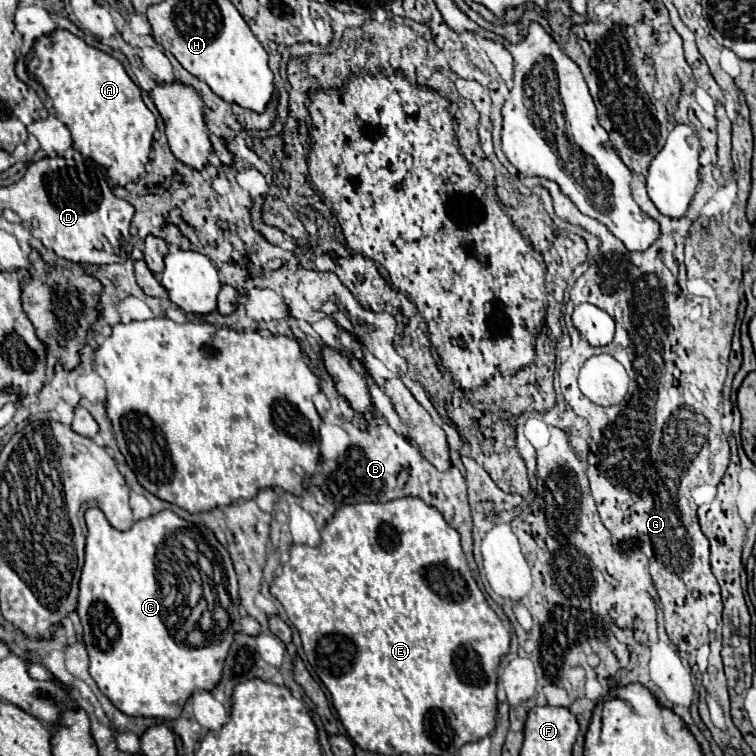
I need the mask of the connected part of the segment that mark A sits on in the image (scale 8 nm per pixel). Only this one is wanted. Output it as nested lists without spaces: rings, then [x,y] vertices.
[[[55,30],[35,42],[29,72],[45,88],[57,118],[71,130],[75,150],[105,166],[117,186],[125,186],[145,172],[155,116],[145,106],[141,90],[113,56],[85,44],[67,30]]]

